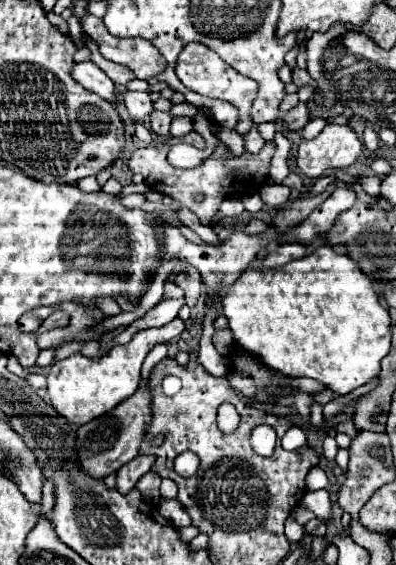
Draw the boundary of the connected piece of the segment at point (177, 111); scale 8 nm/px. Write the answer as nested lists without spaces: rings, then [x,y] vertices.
[[[181,102],[181,104],[175,104],[173,110],[171,110],[171,116],[189,116],[193,118],[199,110],[195,106],[191,106],[189,102]]]

